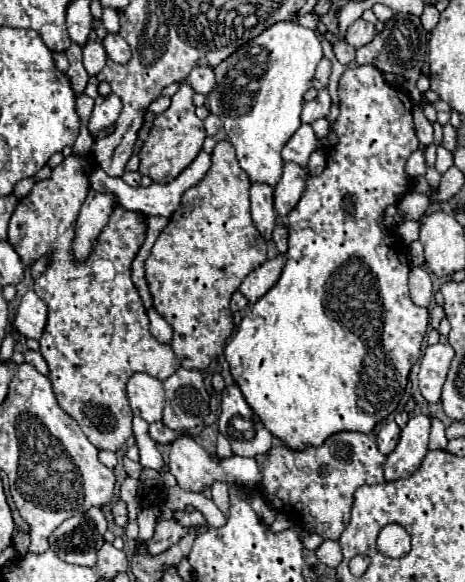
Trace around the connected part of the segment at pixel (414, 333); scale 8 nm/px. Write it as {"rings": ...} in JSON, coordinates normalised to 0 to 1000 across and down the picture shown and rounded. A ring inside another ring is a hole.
{"rings":[[[778,112],[770,119],[748,119],[727,143],[727,167],[731,167],[731,198],[727,208],[718,211],[718,225],[731,235],[731,246],[723,253],[710,253],[705,273],[701,273],[701,290],[684,304],[662,304],[658,328],[645,342],[645,349],[632,356],[632,363],[619,373],[598,373],[598,383],[624,387],[624,411],[619,411],[619,431],[615,431],[615,455],[606,466],[606,476],[598,486],[568,507],[559,510],[538,531],[529,534],[520,555],[512,558],[508,572],[490,586],[482,600],[482,613],[495,624],[495,641],[503,655],[512,658],[529,692],[546,699],[546,710],[572,727],[572,737],[598,751],[619,771],[628,775],[649,775],[658,768],[684,768],[692,765],[714,744],[731,741],[774,741],[774,744],[800,744],[804,734],[830,720],[839,710],[852,706],[873,658],[877,658],[877,641],[895,617],[903,613],[903,596],[908,582],[916,576],[920,562],[920,534],[912,527],[895,527],[877,507],[877,469],[882,469],[882,452],[873,445],[873,428],[860,421],[847,400],[834,400],[822,387],[822,366],[834,352],[852,352],[860,338],[877,328],[882,308],[869,297],[869,284],[877,270],[899,256],[899,235],[890,225],[886,211],[886,174],[877,163],[847,146],[834,146],[822,132],[822,125],[804,112]]]}

